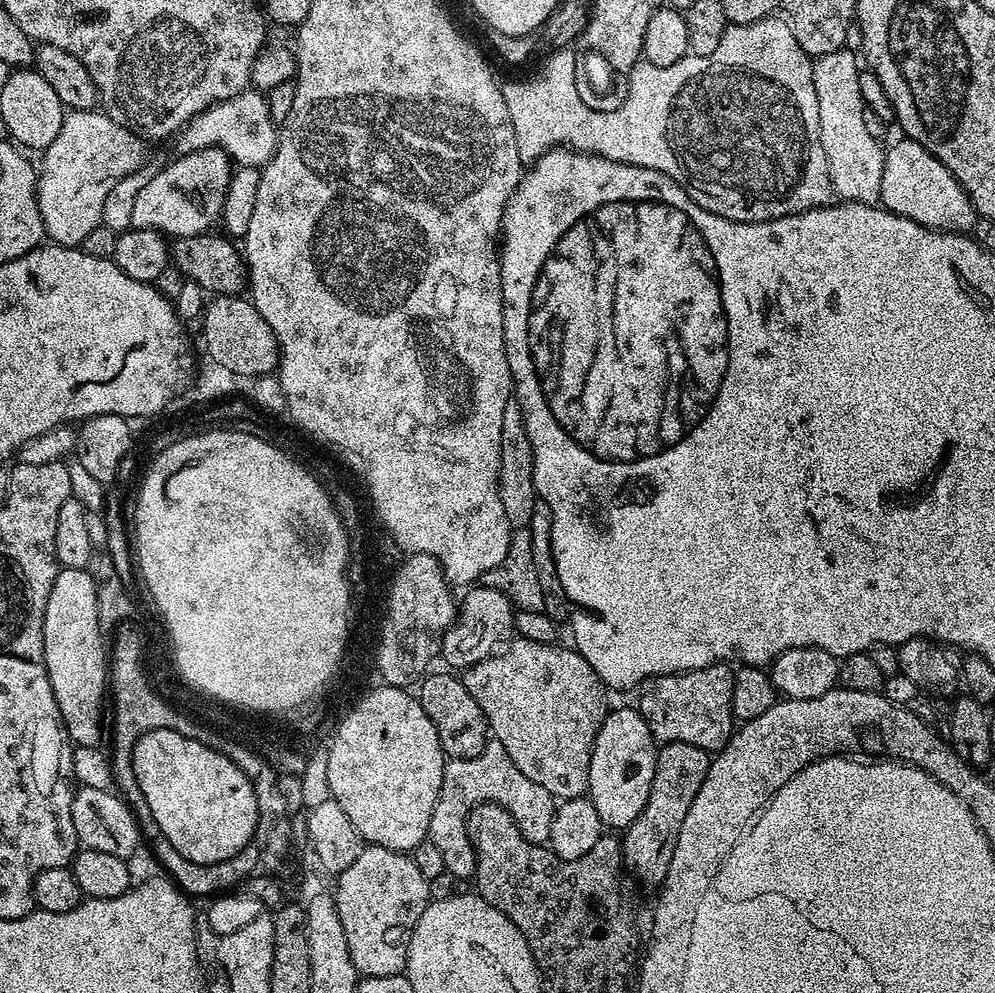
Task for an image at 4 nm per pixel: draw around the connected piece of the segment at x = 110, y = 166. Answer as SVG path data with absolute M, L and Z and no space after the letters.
M103 110L69 111L65 115L58 138L43 149L44 161L39 161L36 177L38 210L51 243L75 248L83 245L90 230L101 227L106 194L110 194L122 178L145 167L144 144L135 132L114 122Z

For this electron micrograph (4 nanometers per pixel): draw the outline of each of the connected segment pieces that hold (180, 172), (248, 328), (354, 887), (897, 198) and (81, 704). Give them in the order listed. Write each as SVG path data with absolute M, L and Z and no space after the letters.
M203 148L186 156L179 155L156 174L151 173L145 186L139 190L134 202L132 228L145 228L163 232L165 237L202 236L209 231L212 223L221 219L225 198L234 171L233 161L220 148Z
M240 294L213 295L203 311L203 322L207 359L221 363L227 370L232 370L238 375L266 376L277 371L280 363L280 343L276 340L274 330L266 326L266 318L258 314L251 299Z
M368 844L361 847L358 858L346 866L336 877L334 895L338 906L338 918L342 918L342 930L346 930L346 946L350 946L350 958L361 977L399 976L408 967L408 947L414 926L422 918L422 910L430 903L430 881L418 870L411 855L395 852L386 846Z
M900 138L897 144L887 145L882 166L880 204L889 212L910 218L939 232L971 233L978 215L968 191L918 142Z
M61 568L54 578L50 598L46 602L44 615L44 661L58 702L58 710L64 719L68 738L76 746L97 746L106 736L106 685L110 672L106 667L106 640L98 622L98 598L94 590L91 571L83 568Z

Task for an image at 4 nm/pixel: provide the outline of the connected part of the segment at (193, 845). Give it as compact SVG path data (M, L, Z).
M163 728L150 730L138 738L132 748L132 765L134 778L138 778L138 786L142 786L142 795L150 805L150 814L154 814L158 830L162 830L170 842L172 851L182 854L182 858L191 864L217 864L229 860L253 843L258 822L254 786L251 779L229 757L198 740L184 736L183 732L175 728Z

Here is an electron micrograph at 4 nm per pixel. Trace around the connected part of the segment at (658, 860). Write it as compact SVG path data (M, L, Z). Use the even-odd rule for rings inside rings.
M686 742L659 745L654 766L654 782L650 782L650 798L646 798L642 814L638 814L635 822L622 832L624 867L629 873L633 872L642 883L653 886L664 883L670 858L674 858L678 830L682 830L682 821L690 810L690 802L694 802L702 782L706 782L709 763L709 753L698 746L690 746Z

